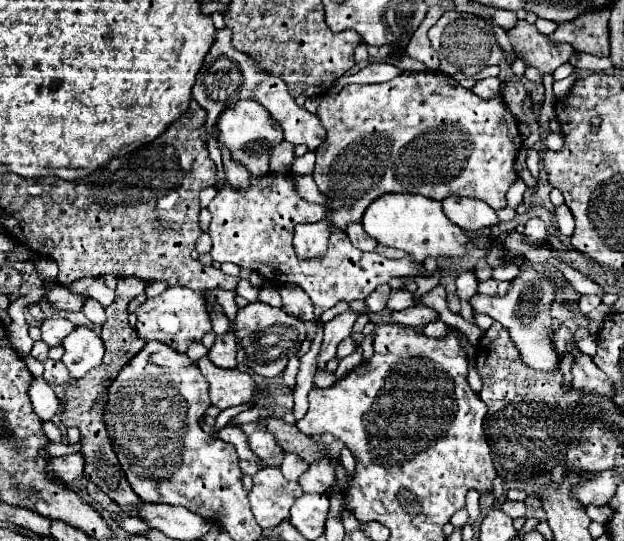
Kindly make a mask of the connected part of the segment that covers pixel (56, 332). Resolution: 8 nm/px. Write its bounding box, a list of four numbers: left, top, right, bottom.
[40,315,74,347]

